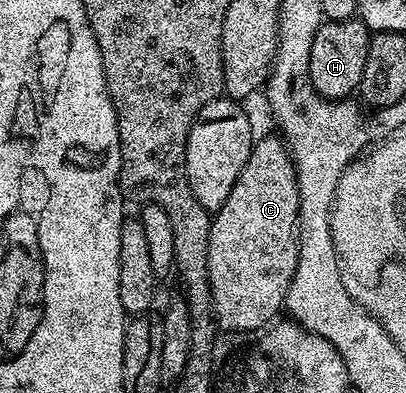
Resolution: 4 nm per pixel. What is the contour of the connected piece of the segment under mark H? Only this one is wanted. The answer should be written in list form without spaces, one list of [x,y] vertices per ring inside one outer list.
[[[358,17],[346,18],[340,22],[324,21],[313,36],[311,55],[309,56],[309,76],[317,93],[325,100],[347,100],[358,91],[365,72],[365,56],[369,56],[369,44],[372,31]]]

